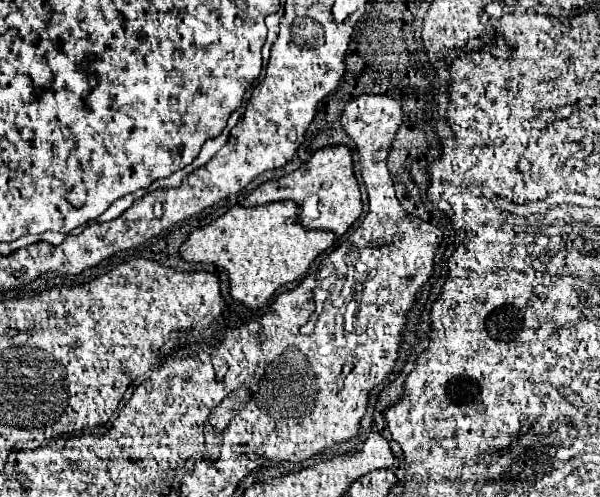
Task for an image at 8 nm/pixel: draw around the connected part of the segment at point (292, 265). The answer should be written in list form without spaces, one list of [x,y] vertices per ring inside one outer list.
[[[283,200],[253,208],[233,206],[209,226],[193,230],[181,244],[179,254],[185,262],[201,264],[203,250],[203,264],[225,268],[229,276],[231,298],[239,300],[247,310],[257,312],[259,308],[267,306],[271,296],[281,286],[303,276],[317,254],[333,246],[335,238],[337,236],[329,232],[305,230],[297,218],[297,204],[291,200]]]

